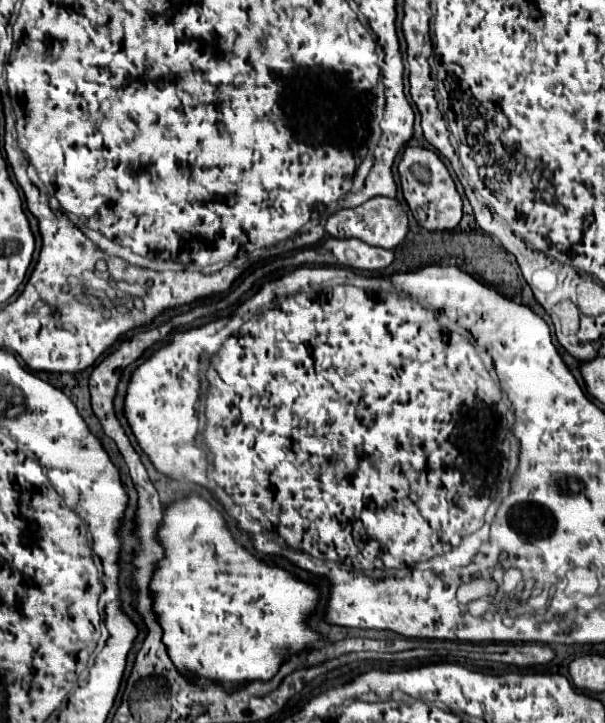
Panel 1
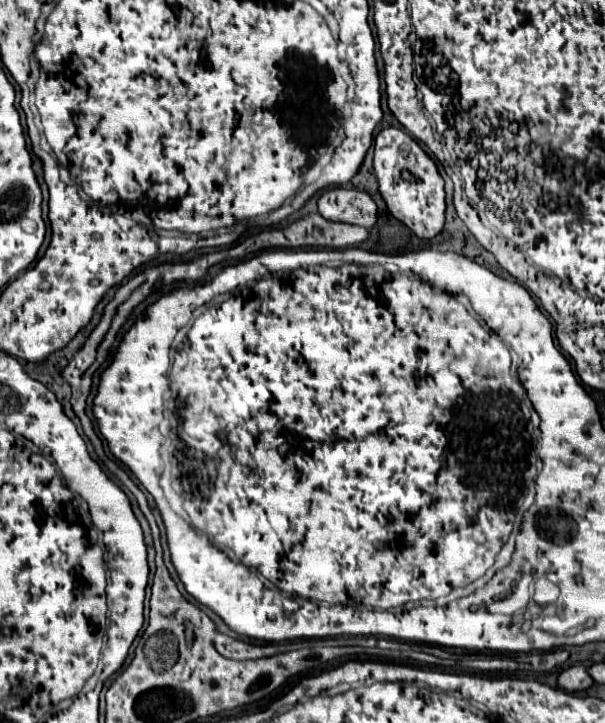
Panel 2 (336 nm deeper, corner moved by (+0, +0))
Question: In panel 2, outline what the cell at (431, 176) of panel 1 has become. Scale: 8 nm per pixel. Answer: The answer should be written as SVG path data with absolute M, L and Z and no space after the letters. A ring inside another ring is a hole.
M385 128L375 138L375 174L379 180L379 192L389 212L407 224L419 238L433 238L445 224L445 182L437 170L437 164L429 154L399 128Z

